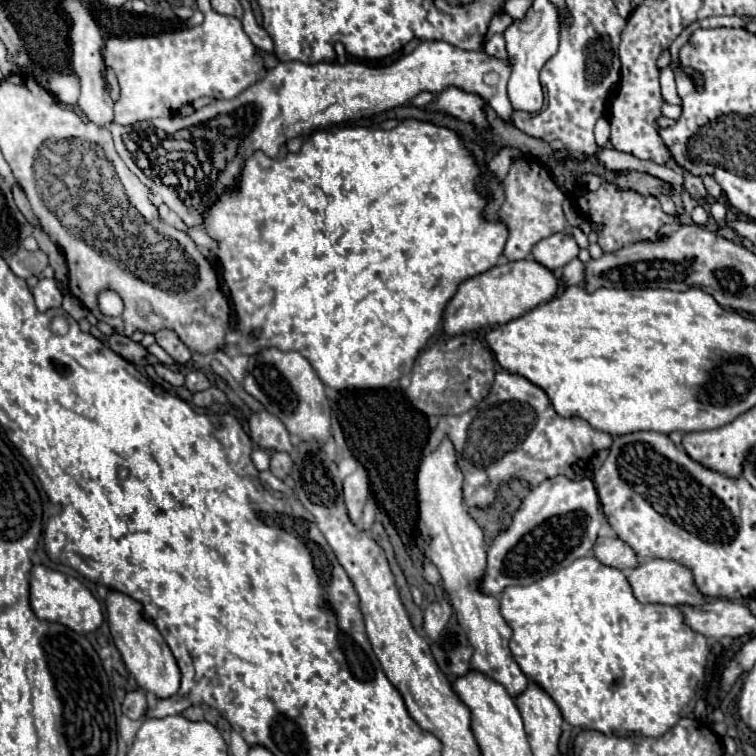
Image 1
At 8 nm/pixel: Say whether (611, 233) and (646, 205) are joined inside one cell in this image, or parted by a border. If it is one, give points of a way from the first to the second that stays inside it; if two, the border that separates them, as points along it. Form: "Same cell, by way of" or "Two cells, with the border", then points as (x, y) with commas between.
Same cell, by way of (633, 229)

